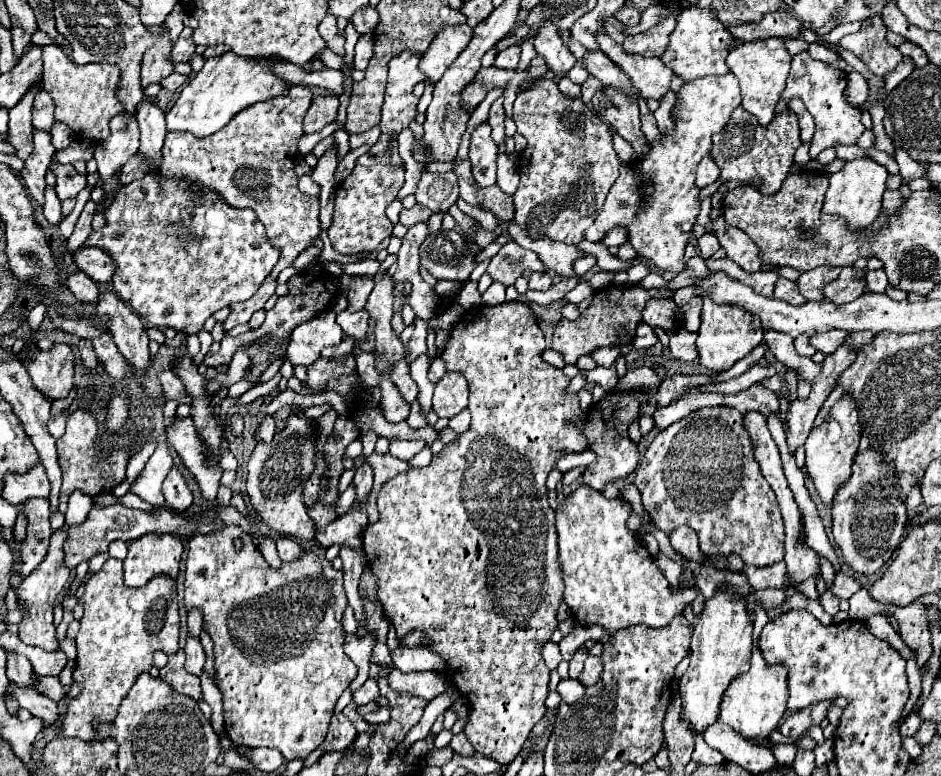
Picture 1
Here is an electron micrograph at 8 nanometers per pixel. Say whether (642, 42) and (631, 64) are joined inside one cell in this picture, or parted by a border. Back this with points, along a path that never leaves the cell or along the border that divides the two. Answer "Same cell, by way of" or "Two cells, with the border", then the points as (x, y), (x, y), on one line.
Two cells, with the border (622, 44), (623, 49), (628, 54), (641, 55), (641, 57), (644, 58), (661, 58)

